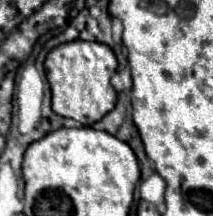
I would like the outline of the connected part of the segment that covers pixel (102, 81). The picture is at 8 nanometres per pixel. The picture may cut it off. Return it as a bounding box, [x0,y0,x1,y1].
[45,41,117,125]

